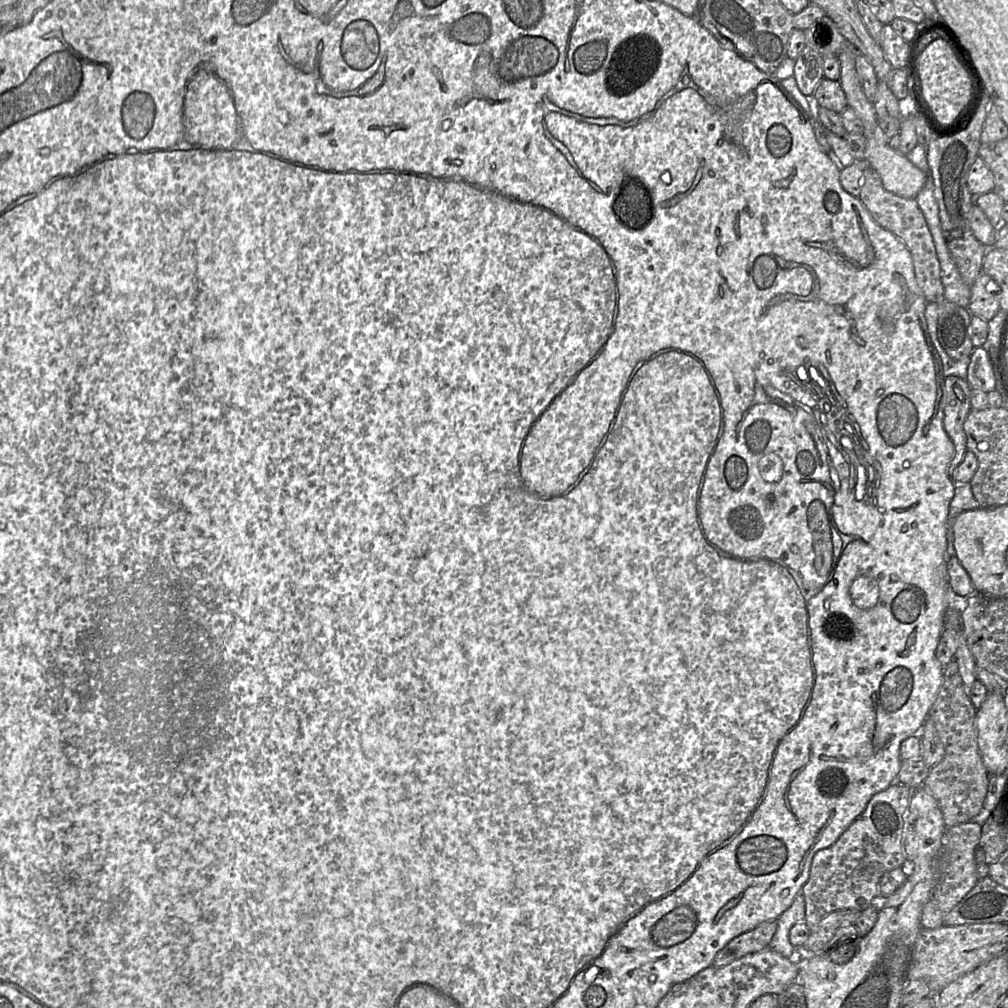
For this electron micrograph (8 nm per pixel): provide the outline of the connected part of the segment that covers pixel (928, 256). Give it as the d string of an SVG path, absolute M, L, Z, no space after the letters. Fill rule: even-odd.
M871 167L864 169L862 189L858 198L873 220L880 227L897 237L908 249L912 258L917 284L927 302L938 303L945 300L941 269L933 238L916 200L903 198L888 192L884 188L879 174Z

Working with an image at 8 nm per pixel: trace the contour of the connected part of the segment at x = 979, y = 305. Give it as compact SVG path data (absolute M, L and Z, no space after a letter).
M981 272L971 285L968 310L972 316L991 320L1000 311L999 292L997 283Z

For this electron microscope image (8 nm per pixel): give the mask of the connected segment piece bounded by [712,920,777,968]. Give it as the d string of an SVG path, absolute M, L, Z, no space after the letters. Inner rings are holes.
M773 920L739 935L715 955L712 966L724 967L743 956L764 950L769 946L776 930L777 922Z

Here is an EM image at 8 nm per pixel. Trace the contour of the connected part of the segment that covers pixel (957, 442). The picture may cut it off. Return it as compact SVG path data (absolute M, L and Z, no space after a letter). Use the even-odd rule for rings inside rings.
M957 376L946 377L943 425L955 447L954 457L948 466L952 479L967 452L964 422L970 410L971 387L967 380Z

